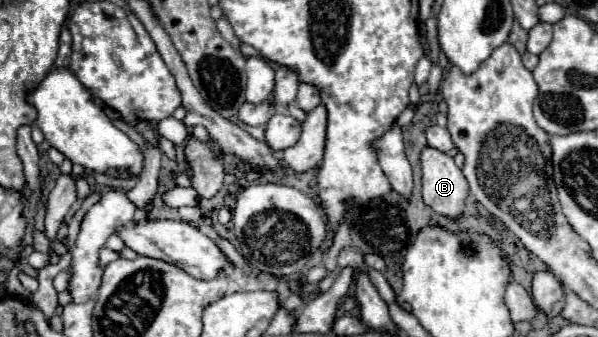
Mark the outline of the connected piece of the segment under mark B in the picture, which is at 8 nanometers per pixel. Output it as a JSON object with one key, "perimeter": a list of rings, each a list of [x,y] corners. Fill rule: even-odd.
{"perimeter":[[[425,146],[419,160],[423,174],[423,202],[447,218],[463,214],[463,200],[469,196],[469,184],[453,158]]]}

